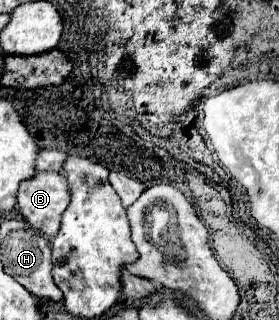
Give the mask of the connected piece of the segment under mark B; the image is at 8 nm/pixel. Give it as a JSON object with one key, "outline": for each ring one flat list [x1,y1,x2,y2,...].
{"outline":[[37,172,33,178,21,182,17,190,17,204,21,216,47,236,59,230,61,214,69,206,67,180,59,172]]}

